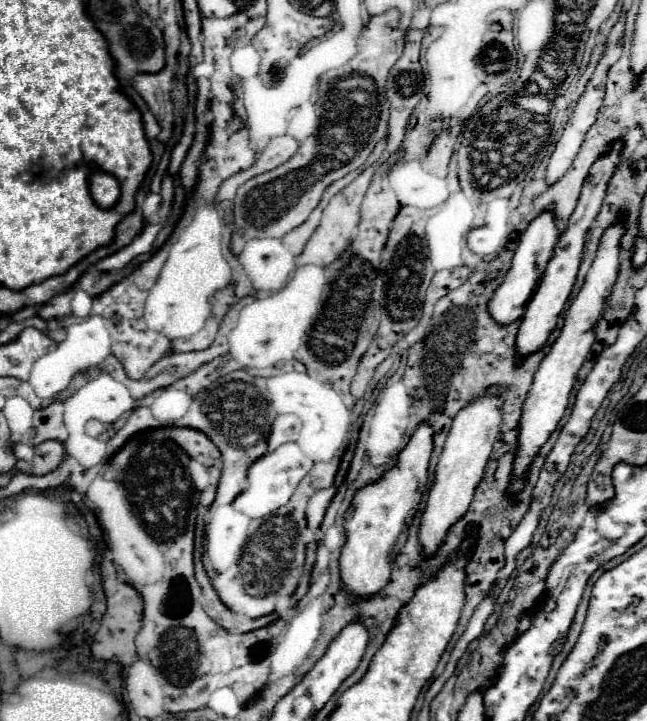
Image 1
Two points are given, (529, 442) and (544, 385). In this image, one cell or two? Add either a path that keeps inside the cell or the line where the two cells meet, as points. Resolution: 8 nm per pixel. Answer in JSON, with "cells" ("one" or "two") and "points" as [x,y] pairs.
{"cells":"one","points":[[544,413]]}

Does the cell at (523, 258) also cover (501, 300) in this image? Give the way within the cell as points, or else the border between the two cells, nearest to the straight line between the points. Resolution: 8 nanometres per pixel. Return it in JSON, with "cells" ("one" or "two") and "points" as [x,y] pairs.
{"cells":"one","points":[[514,279]]}

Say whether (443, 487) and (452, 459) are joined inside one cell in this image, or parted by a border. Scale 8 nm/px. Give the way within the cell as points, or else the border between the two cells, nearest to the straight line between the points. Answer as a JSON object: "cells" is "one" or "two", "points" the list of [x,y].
{"cells":"one","points":[[445,473]]}

